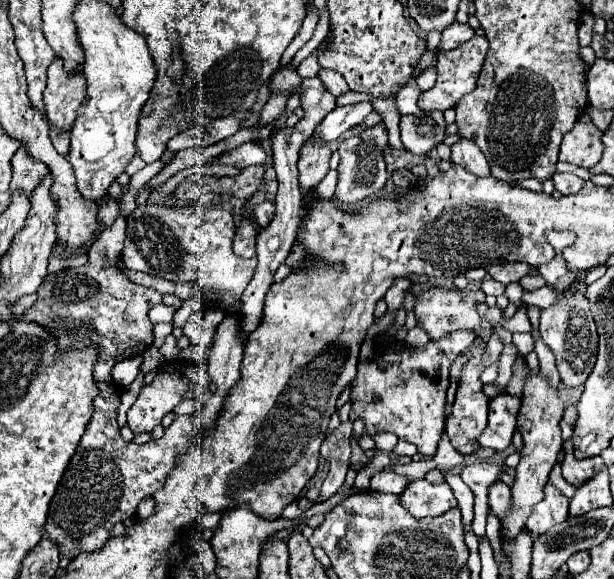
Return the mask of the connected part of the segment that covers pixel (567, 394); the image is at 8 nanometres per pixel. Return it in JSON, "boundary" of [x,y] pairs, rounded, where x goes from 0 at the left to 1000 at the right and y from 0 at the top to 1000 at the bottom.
{"boundary":[[[946,484],[936,494],[930,494],[927,501],[914,504],[917,508],[914,522],[881,535],[881,566],[878,566],[878,573],[881,573],[884,594],[904,611],[904,629],[907,629],[907,639],[910,639],[914,653],[910,684],[919,696],[920,706],[938,699],[943,693],[951,674],[951,667],[946,663],[953,663],[953,656],[959,653],[959,646],[969,632],[969,618],[972,618],[972,570],[969,570],[966,546],[956,532],[956,518],[950,518],[950,501],[953,497],[956,494]]]}

